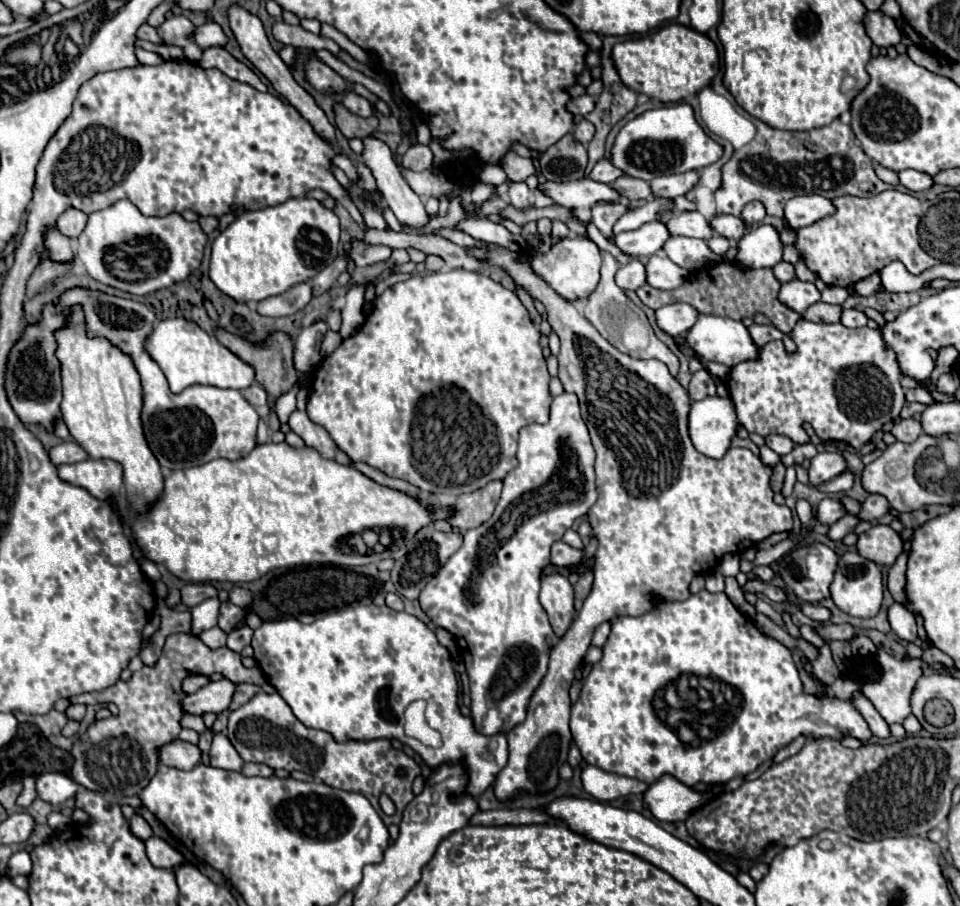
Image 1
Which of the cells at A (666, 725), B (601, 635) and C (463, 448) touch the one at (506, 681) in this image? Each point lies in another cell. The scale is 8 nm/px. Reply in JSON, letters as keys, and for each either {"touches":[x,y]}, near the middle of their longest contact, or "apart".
{"A":"apart","B":"apart","C":{"touches":[518,436]}}

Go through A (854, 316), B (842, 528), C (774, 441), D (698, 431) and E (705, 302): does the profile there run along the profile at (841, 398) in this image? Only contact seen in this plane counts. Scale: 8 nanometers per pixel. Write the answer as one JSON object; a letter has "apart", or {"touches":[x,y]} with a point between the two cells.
{"A":{"touches":[850,326]},"B":"apart","C":{"touches":[782,434]},"D":{"touches":[735,409]},"E":{"touches":[794,326]}}

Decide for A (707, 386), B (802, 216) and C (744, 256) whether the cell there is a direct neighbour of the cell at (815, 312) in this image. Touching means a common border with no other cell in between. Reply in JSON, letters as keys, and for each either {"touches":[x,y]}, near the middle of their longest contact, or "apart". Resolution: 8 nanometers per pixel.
{"A":"apart","B":"apart","C":"apart"}

